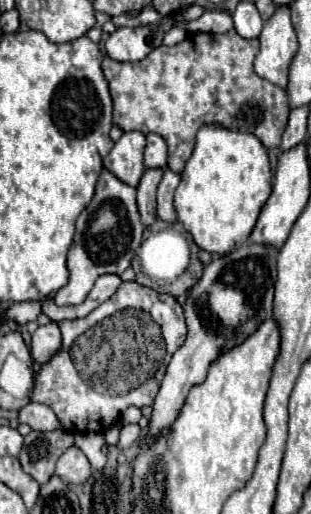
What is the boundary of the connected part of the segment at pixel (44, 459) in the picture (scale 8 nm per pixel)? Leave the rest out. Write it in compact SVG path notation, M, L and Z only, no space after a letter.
M65 429L41 433L31 431L25 437L19 461L25 473L29 473L37 483L47 483L55 471L57 459L73 445L73 433Z

